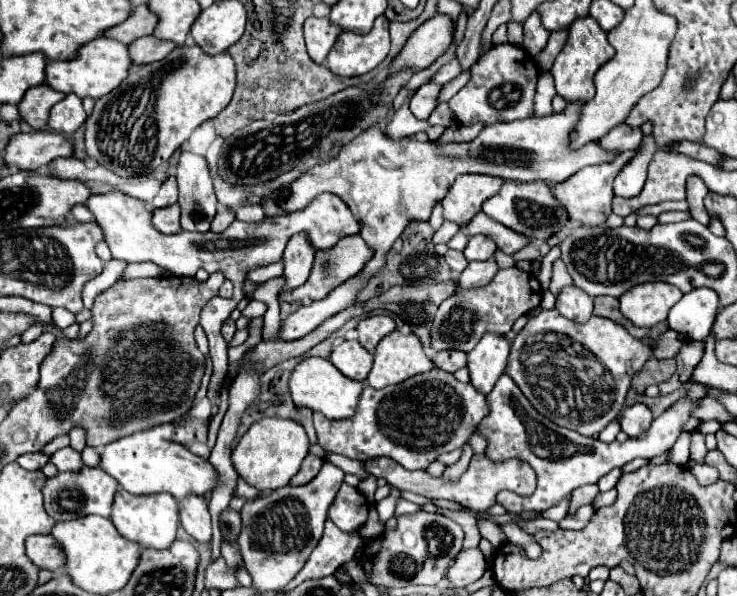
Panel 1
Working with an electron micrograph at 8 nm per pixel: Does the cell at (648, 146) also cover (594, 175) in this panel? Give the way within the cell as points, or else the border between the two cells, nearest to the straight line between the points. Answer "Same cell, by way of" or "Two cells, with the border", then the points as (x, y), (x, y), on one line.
Two cells, with the border (615, 195), (613, 183), (616, 176), (619, 176), (619, 173), (631, 163), (637, 156), (637, 153), (639, 153), (640, 148)

